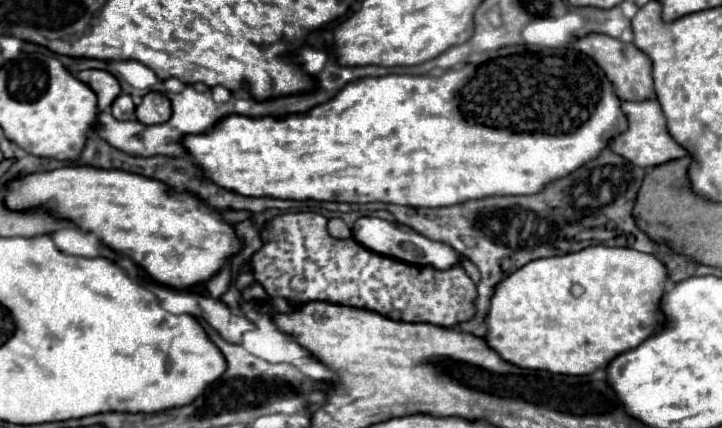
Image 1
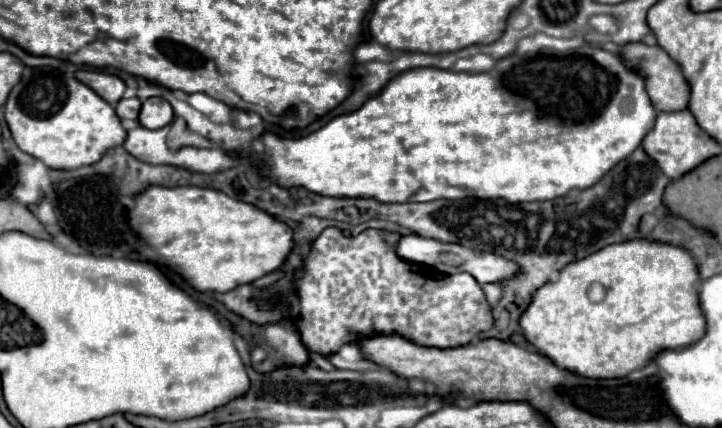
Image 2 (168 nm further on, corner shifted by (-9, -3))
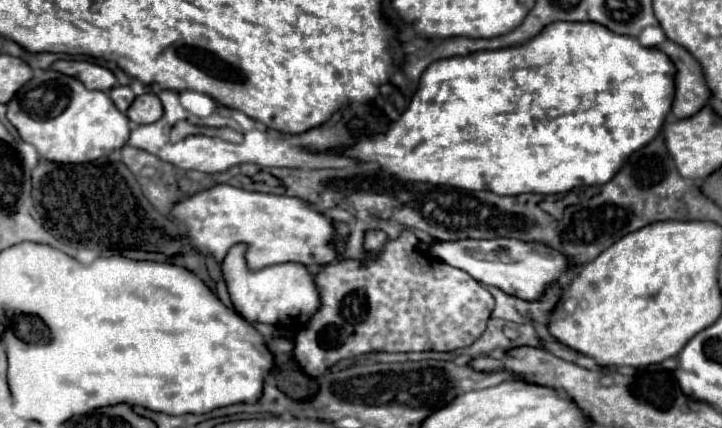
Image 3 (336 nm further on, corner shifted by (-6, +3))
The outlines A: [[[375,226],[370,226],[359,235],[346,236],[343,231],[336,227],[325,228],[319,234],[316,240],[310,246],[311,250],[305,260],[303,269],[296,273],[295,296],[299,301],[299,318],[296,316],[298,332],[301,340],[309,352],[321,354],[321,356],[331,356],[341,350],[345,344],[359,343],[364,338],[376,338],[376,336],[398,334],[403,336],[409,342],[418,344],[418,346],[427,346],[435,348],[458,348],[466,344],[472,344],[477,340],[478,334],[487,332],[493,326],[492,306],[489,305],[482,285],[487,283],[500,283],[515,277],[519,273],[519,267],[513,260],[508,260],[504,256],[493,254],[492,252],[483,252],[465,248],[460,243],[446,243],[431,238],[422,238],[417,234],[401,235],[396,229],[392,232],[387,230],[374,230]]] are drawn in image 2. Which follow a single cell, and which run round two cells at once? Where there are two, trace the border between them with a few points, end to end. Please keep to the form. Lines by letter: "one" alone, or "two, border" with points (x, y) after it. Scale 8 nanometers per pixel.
A: two, border (402, 236), (395, 251), (403, 259), (429, 265), (443, 273), (468, 272), (481, 285)

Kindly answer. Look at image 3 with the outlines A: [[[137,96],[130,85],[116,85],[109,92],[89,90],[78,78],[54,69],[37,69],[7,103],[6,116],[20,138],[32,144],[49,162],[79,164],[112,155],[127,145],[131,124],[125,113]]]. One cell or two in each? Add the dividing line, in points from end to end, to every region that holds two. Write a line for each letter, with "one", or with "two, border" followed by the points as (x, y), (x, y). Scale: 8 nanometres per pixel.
A: two, border (107, 92), (110, 100), (124, 113)

